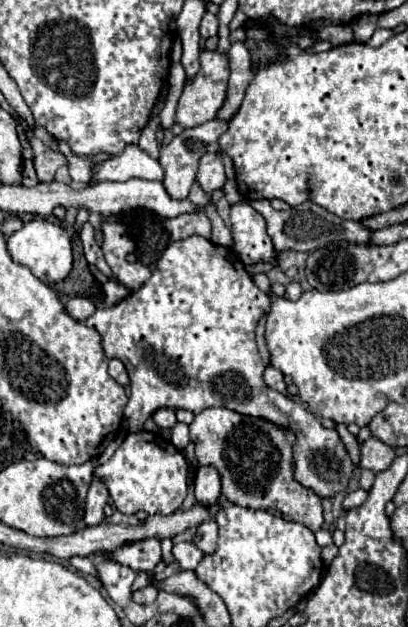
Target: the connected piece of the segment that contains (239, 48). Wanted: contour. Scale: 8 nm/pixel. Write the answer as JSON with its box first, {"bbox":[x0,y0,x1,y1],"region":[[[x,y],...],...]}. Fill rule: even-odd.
{"bbox":[216,43,252,121],"region":[[[232,43],[228,57],[230,57],[230,79],[228,79],[226,101],[216,113],[216,119],[224,119],[224,121],[232,119],[232,115],[240,109],[244,89],[252,79],[252,57],[244,43]]]}

